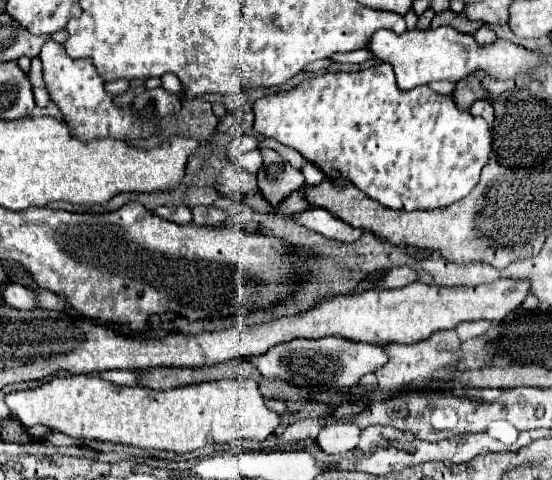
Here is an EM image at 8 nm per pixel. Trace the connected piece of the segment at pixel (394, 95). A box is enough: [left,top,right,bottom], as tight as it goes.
[254,63,492,209]

